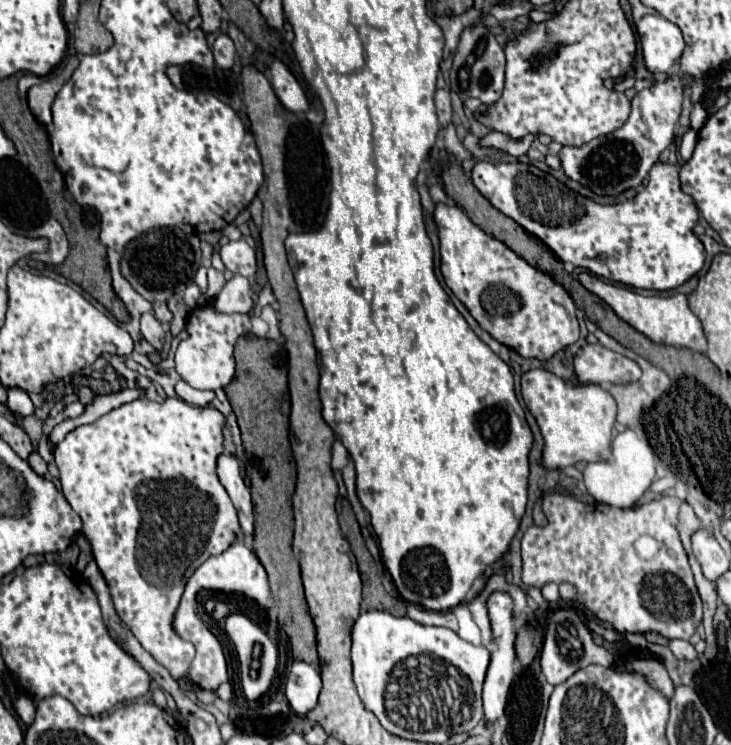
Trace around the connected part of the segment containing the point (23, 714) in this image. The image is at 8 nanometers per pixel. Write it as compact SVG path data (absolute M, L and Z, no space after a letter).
M17 696L17 698L13 700L13 708L15 708L15 712L19 714L19 718L21 718L25 724L31 724L33 714L35 714L35 704L31 702L29 696Z

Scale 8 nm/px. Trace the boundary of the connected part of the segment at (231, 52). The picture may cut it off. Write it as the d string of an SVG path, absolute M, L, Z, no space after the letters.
M219 34L215 44L213 44L213 56L215 56L215 66L221 70L231 70L235 62L235 46L233 40L227 34Z

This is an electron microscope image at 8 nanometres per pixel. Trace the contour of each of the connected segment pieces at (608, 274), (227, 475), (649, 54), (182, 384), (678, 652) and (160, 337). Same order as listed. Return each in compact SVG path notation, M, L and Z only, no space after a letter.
M477 162L471 168L471 182L499 212L547 244L555 256L595 276L663 292L681 286L703 268L705 248L693 232L699 222L699 210L693 198L681 190L679 164L657 162L645 188L623 204L597 204L525 162Z
M223 454L217 462L217 474L219 474L219 480L225 486L231 502L235 504L243 534L247 538L251 538L253 536L253 502L251 502L249 488L245 488L245 482L239 474L239 462L233 456Z
M647 14L637 22L637 34L645 68L651 74L669 72L677 64L685 42L675 24L663 20L659 14Z
M185 380L177 382L177 394L179 394L179 398L183 398L185 402L195 404L195 406L207 406L215 398L215 392L211 392L211 390L197 390L197 388L189 386Z
M677 638L669 640L669 648L679 660L695 660L697 658L695 648L687 640L677 640Z
M145 312L145 314L141 316L141 332L143 332L145 340L147 340L153 348L161 350L163 340L165 340L165 332L163 332L161 322L159 322L151 312Z

